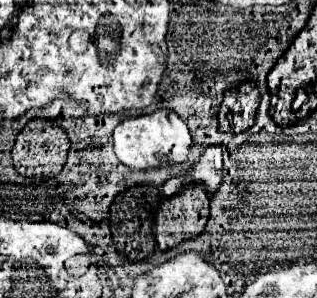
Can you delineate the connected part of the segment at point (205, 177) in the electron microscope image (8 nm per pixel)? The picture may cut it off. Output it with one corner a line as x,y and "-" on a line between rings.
209,145
203,149
201,157
189,171
185,171
183,175
171,177
169,181
163,183
163,193
171,197
183,185
189,185
189,183
203,183
207,187
207,193
213,193
221,183
221,167
223,167
221,145

